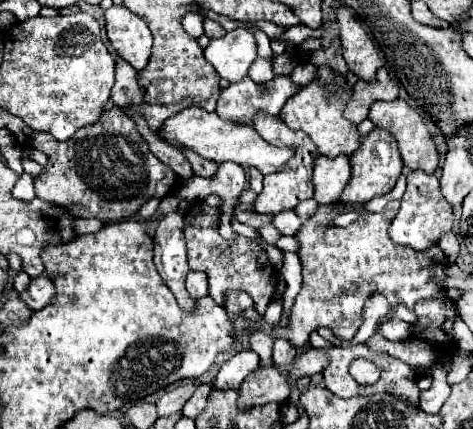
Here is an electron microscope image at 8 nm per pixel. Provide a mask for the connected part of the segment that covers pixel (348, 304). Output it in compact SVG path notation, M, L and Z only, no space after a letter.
M399 201L387 203L387 207L379 213L363 213L361 219L349 227L327 225L327 221L345 211L351 209L341 205L321 205L317 213L297 231L295 237L301 245L299 257L303 261L303 287L295 297L287 323L271 329L273 339L285 339L293 347L301 349L313 331L319 327L329 327L337 339L350 341L361 327L361 309L375 291L391 301L387 320L392 319L399 297L405 301L407 309L413 309L417 299L443 291L437 283L437 277L445 277L445 255L439 245L433 245L425 251L415 251L389 239L387 229L399 211Z

